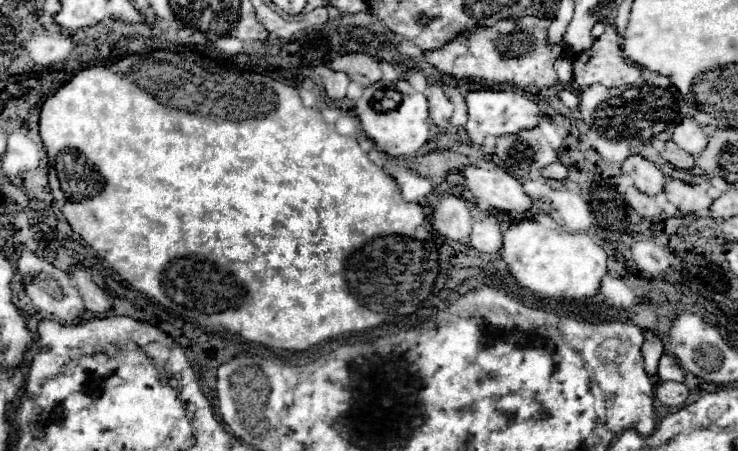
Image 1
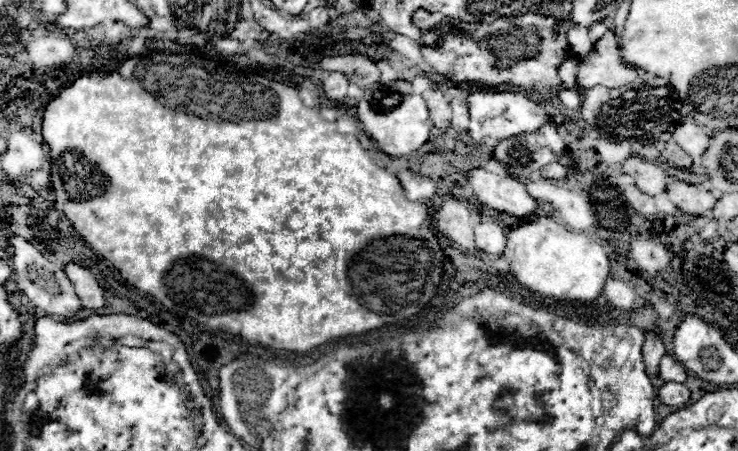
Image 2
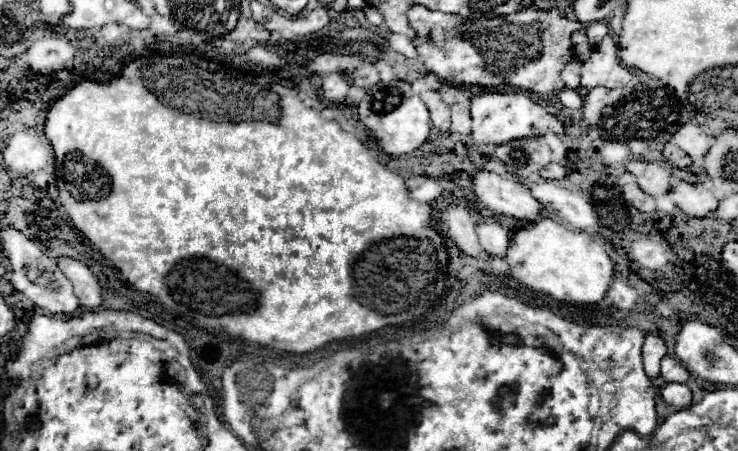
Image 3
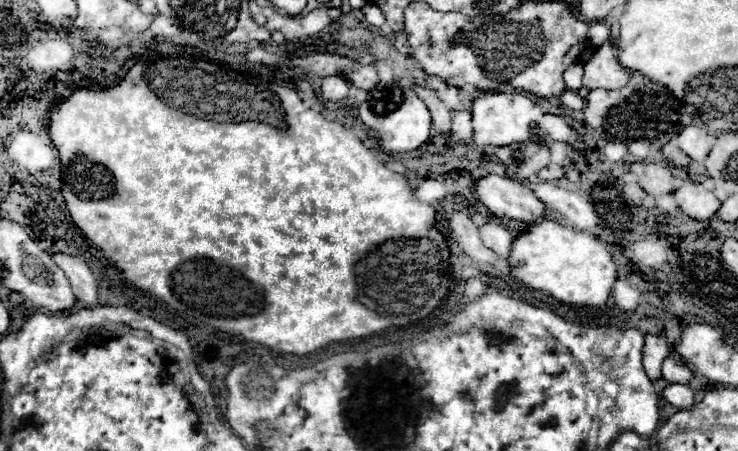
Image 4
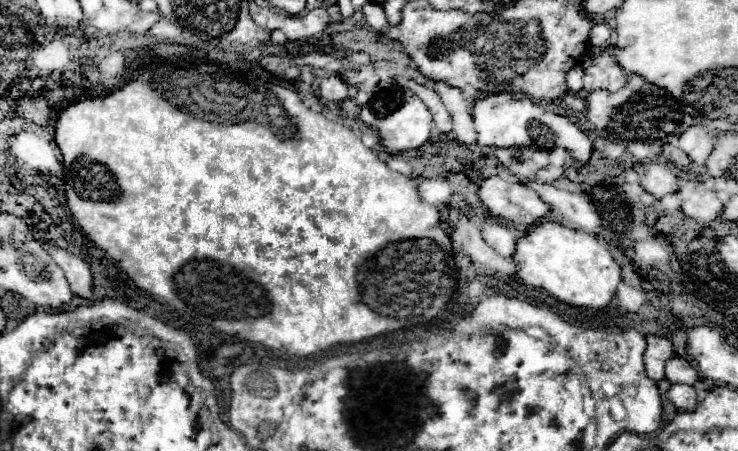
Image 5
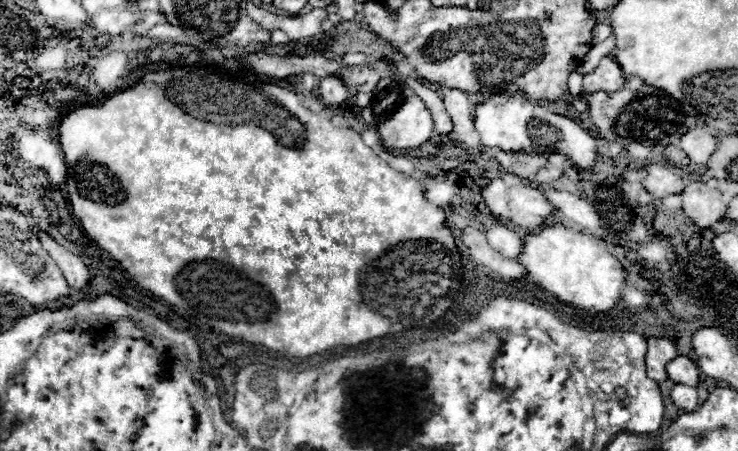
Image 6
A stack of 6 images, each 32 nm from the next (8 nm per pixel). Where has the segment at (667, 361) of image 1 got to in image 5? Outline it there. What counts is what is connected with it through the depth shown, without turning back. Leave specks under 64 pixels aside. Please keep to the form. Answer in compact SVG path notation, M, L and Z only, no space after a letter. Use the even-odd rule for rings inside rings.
M672 358L666 362L666 380L692 386L698 380L698 370L686 358Z

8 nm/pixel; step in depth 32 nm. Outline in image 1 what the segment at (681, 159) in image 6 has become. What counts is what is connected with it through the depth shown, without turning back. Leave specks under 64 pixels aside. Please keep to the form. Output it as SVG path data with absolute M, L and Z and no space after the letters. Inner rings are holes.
M666 142L666 150L662 152L662 158L666 162L670 162L674 168L688 170L694 166L694 158L688 152L684 152L682 148L678 148L674 142Z

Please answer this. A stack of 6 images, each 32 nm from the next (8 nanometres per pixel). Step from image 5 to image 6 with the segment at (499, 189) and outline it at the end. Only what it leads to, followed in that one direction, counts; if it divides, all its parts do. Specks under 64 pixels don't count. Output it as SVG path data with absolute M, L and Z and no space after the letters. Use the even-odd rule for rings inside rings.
M492 180L484 192L484 202L496 216L504 216L524 228L540 228L556 208L548 198L530 186L508 186L504 180Z

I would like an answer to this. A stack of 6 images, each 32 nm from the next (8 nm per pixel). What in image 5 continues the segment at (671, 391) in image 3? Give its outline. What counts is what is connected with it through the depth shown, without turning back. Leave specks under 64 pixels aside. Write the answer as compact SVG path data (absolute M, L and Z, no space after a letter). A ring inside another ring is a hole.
M672 384L672 388L668 390L668 398L676 408L684 408L684 410L694 410L698 404L696 390L686 384Z

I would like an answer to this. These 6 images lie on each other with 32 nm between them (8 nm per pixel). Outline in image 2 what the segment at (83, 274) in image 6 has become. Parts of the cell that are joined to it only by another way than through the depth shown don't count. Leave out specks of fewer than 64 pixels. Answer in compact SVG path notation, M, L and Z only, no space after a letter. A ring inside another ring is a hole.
M70 262L64 266L66 276L72 280L74 290L82 302L82 306L90 308L90 310L98 310L104 306L104 294L102 288L98 286L98 282L94 280L94 276L90 274L90 270L86 268L78 268L76 262Z

